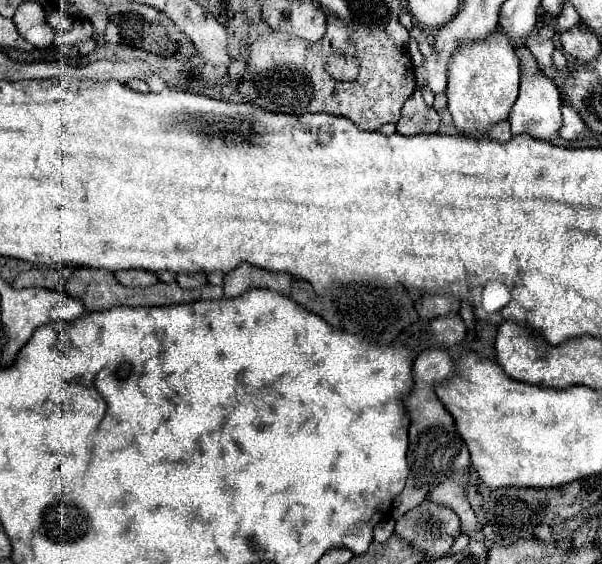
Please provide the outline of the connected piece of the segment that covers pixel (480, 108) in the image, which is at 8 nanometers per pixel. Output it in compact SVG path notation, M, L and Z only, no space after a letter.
M499 32L479 42L467 42L449 62L447 100L449 112L459 132L473 134L487 126L507 120L519 90L519 58L511 40Z

